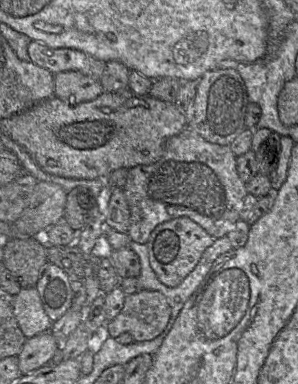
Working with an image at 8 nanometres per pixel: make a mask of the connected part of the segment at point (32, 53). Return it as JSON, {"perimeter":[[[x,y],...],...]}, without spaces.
{"perimeter":[[[31,41],[28,54],[32,63],[47,69],[53,75],[64,71],[77,71],[100,81],[106,67],[106,62],[80,50],[51,48],[40,42]]]}

